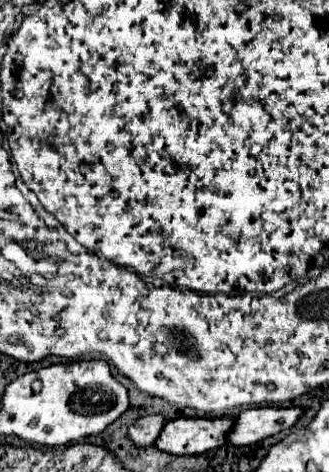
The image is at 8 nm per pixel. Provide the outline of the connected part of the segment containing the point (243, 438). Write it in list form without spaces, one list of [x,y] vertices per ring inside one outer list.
[[[251,408],[237,416],[227,434],[227,442],[235,446],[255,444],[267,436],[291,428],[301,416],[301,408]]]

